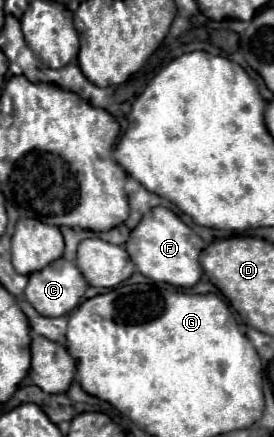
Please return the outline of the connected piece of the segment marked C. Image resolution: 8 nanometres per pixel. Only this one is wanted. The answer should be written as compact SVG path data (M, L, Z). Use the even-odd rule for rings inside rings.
M58 259L30 275L24 295L40 315L62 317L80 305L86 289L80 269L72 261Z

